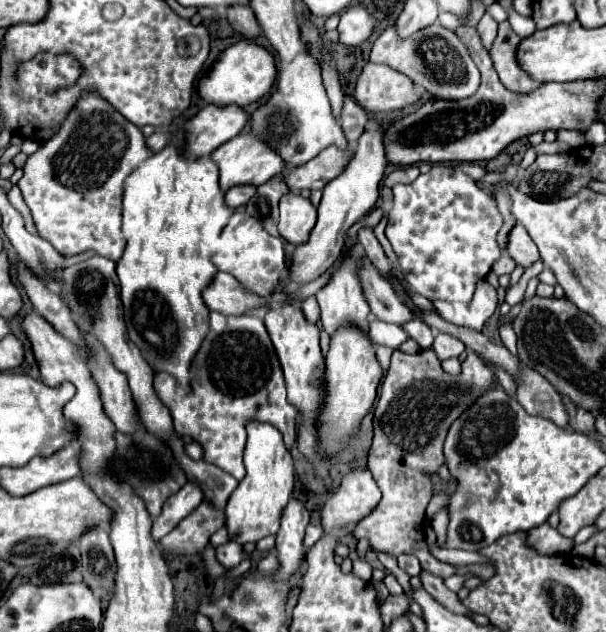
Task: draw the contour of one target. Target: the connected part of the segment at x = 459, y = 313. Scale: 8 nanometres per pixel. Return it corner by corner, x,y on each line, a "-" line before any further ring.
484,279
478,281
476,293
468,305
462,303
448,303
448,301
432,301
436,311
440,313
442,319
454,323
454,325
464,325
472,329
482,329
482,325
490,319
490,315
496,311
496,289
486,283

